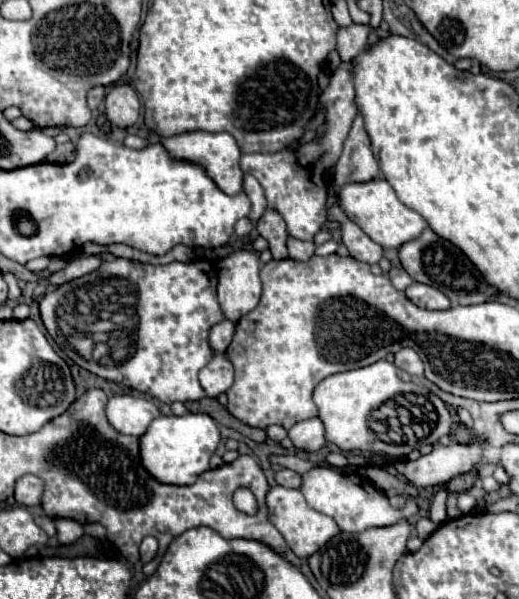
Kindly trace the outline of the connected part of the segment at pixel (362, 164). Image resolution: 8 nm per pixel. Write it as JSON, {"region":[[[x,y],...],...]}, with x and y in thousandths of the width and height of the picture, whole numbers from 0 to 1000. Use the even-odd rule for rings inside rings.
{"region":[[[688,192],[680,212],[665,232],[665,249],[657,265],[642,282],[642,309],[645,309],[645,342],[653,342],[649,319],[665,306],[703,306],[723,299],[730,289],[726,265],[715,255],[715,235],[699,212],[699,195]]]}

